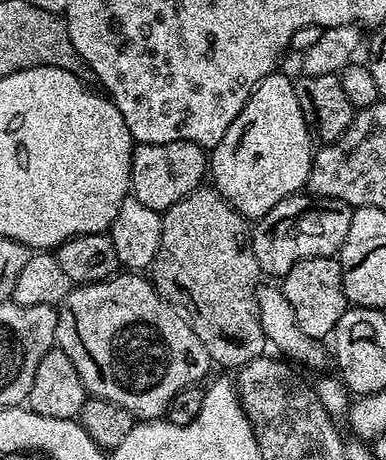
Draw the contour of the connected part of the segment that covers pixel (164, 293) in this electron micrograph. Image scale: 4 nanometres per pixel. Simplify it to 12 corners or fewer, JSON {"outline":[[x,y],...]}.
{"outline":[[213,186],[162,212],[148,268],[211,364],[259,359],[251,224]]}

